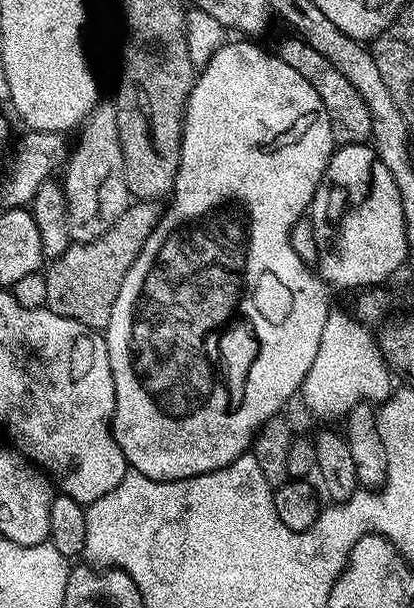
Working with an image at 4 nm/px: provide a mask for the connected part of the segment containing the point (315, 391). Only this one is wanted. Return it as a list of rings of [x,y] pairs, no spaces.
[[[338,308],[331,309],[328,320],[324,324],[324,332],[320,332],[320,348],[316,348],[316,360],[312,360],[312,368],[308,368],[308,376],[304,376],[300,399],[318,418],[338,418],[349,414],[353,406],[361,402],[381,404],[390,397],[392,385],[390,376],[392,370],[387,365],[385,357],[379,346],[379,339],[373,334],[370,335],[371,327],[365,321],[353,318],[350,314]]]

